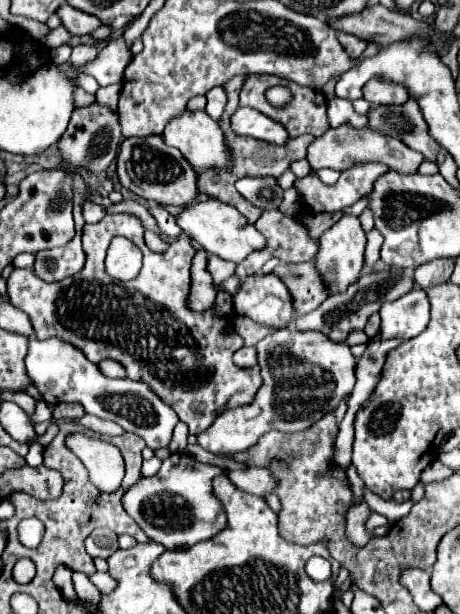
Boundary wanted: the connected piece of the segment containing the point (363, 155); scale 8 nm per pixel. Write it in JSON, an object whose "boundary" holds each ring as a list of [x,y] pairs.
{"boundary":[[[343,123],[335,129],[325,131],[321,137],[317,137],[309,145],[307,161],[311,165],[311,171],[319,171],[319,169],[345,171],[347,167],[351,167],[351,165],[355,167],[359,163],[383,163],[389,167],[389,171],[399,171],[401,175],[415,175],[419,165],[423,163],[423,155],[409,149],[401,139],[377,133],[369,125],[357,129],[357,127],[351,127],[349,123]]]}

